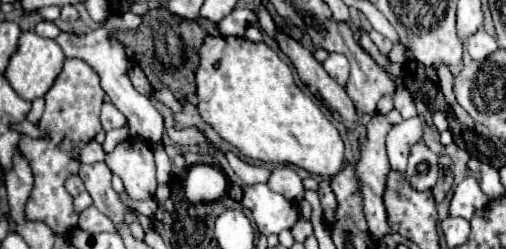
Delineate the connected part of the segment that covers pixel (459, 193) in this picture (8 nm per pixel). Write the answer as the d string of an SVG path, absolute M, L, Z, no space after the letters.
M466 177L462 183L458 183L458 187L454 189L452 201L450 201L450 217L464 217L470 219L476 211L480 211L480 207L484 207L484 203L488 203L490 199L482 193L478 181L474 177Z

